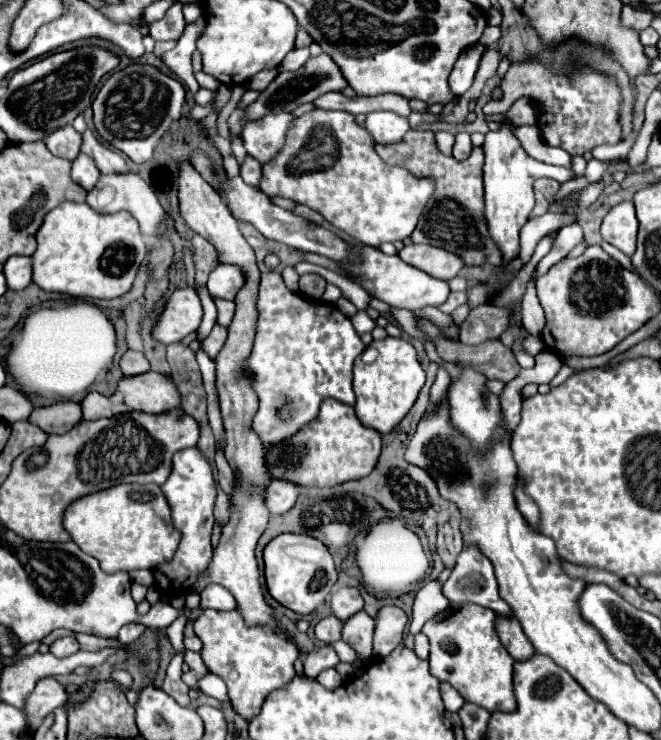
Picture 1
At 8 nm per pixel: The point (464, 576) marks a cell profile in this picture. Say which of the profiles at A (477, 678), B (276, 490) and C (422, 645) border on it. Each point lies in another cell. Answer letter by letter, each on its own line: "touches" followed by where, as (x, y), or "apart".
A: touches (477, 604)
B: apart
C: apart

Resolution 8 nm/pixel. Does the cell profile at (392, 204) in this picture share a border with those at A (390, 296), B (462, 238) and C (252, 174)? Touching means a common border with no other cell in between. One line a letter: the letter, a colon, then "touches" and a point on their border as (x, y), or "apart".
A: touches (366, 244)
B: touches (412, 175)
C: touches (261, 176)

